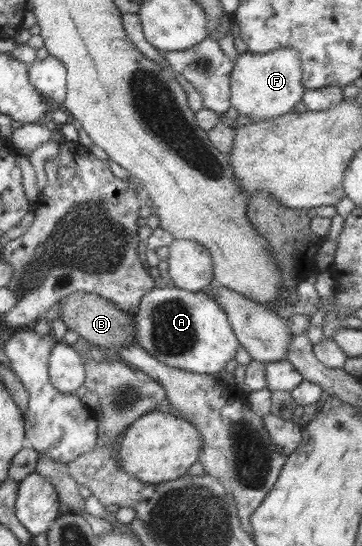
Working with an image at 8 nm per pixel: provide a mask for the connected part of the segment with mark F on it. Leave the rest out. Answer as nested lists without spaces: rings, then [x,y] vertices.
[[[278,47],[268,52],[255,53],[245,50],[236,56],[236,61],[230,73],[229,80],[231,107],[241,117],[247,117],[252,122],[276,118],[292,112],[294,105],[300,102],[303,90],[301,79],[301,60],[297,50],[290,47]]]

